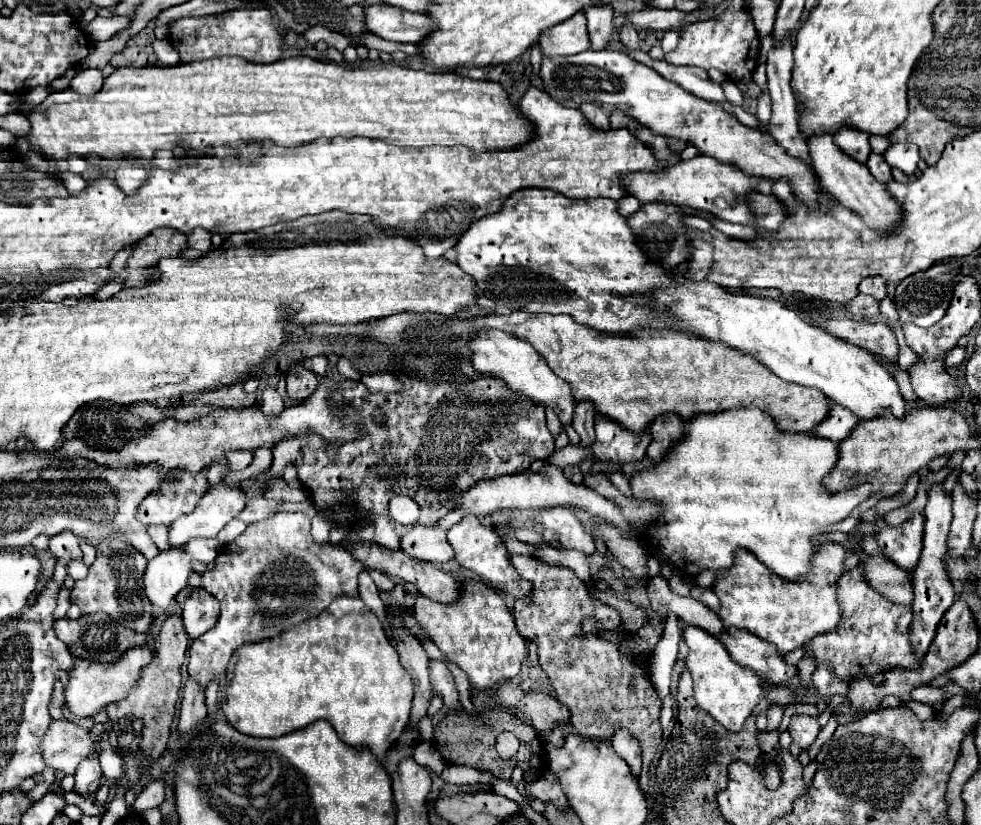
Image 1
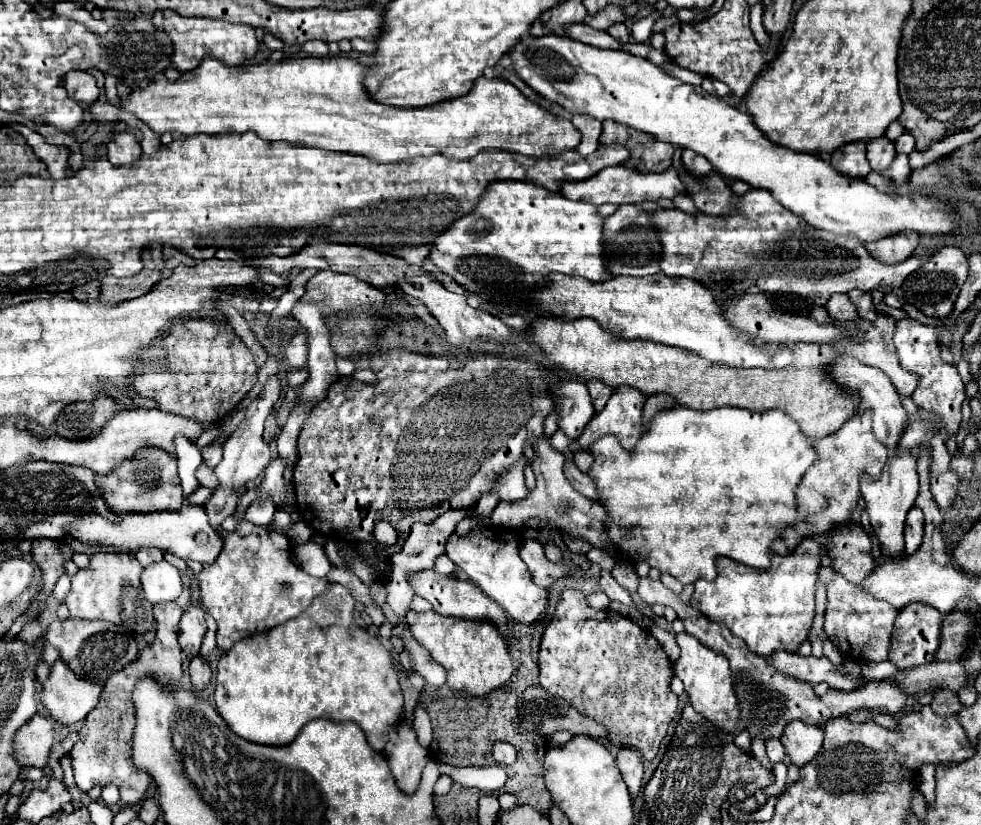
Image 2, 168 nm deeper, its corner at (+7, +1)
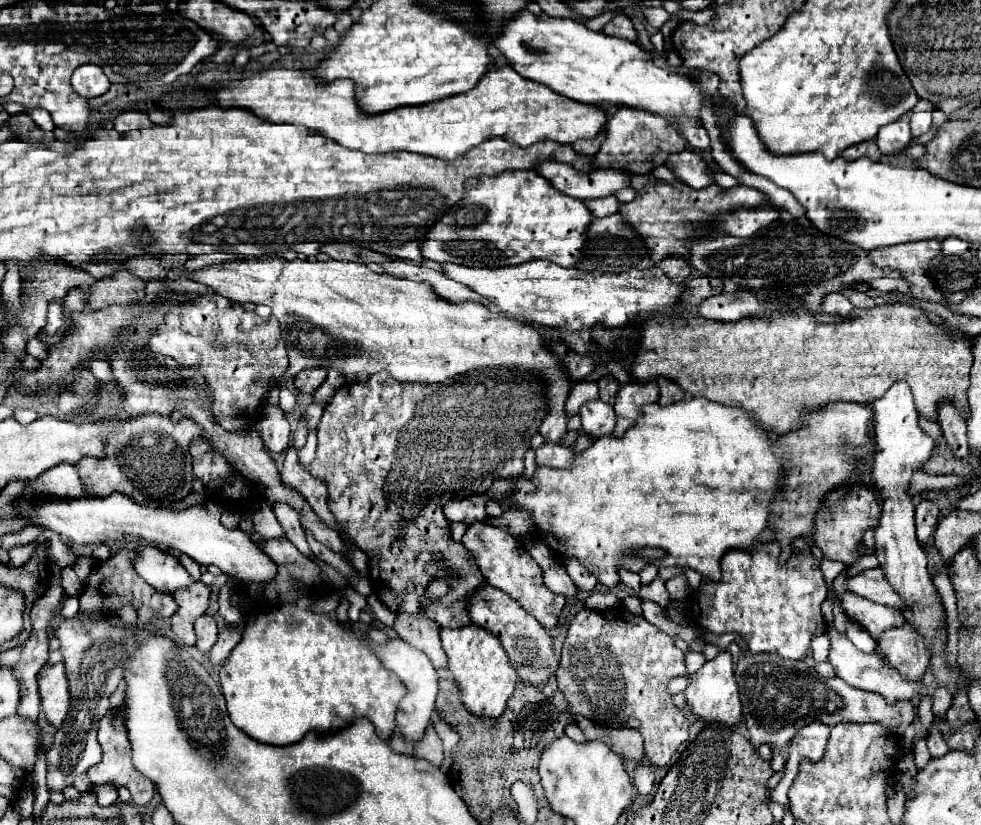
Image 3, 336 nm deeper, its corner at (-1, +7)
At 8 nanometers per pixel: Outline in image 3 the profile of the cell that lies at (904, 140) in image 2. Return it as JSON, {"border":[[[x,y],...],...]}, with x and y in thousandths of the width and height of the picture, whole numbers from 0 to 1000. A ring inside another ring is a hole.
{"border":[[[939,135],[939,137],[931,137],[929,139],[929,161],[931,166],[939,166],[941,161],[945,161],[949,154],[949,137],[947,135]]]}

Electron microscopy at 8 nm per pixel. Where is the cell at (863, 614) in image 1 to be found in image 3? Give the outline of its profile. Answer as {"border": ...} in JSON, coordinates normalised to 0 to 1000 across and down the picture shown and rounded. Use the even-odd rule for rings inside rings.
{"border":[[[853,702],[853,709],[849,704],[849,712],[857,726],[857,733],[859,733],[863,748],[867,753],[872,753],[874,758],[878,758],[880,762],[884,762],[890,775],[896,775],[900,765],[904,765],[908,760],[918,760],[923,755],[918,741],[914,741],[910,736],[900,736],[896,731],[884,728],[882,724],[872,724],[870,719],[865,721],[861,714],[855,716],[855,702]]]}

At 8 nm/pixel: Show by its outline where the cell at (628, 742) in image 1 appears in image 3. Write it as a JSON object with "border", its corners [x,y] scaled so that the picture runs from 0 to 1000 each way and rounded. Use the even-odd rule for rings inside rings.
{"border":[[[649,927],[647,939],[645,939],[645,952],[649,954],[649,959],[653,964],[662,964],[666,959],[666,952],[668,952],[666,930],[664,927]]]}

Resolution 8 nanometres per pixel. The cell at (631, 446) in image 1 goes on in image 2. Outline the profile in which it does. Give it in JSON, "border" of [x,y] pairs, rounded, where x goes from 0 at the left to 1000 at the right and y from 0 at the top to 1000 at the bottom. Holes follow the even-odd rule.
{"border":[[[631,469],[619,486],[613,501],[609,501],[596,518],[594,527],[586,535],[592,544],[600,544],[600,539],[615,527],[629,527],[631,537],[643,547],[651,530],[655,527],[653,498],[657,491],[657,479],[645,469]]]}

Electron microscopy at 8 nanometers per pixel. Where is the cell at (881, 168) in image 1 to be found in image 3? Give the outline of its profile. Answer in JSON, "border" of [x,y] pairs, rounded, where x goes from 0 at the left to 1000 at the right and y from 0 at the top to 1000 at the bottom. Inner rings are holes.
{"border":[[[927,139],[916,142],[910,149],[904,149],[896,156],[894,164],[894,178],[898,185],[914,185],[920,178],[925,178],[929,171],[929,159],[927,159]]]}

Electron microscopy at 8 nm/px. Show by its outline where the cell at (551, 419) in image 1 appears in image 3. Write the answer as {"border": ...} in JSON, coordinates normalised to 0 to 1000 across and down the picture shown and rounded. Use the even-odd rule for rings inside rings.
{"border":[[[600,462],[586,464],[584,472],[582,472],[582,479],[580,479],[580,484],[578,484],[578,491],[576,491],[578,505],[588,503],[590,493],[592,493],[596,486],[602,486],[602,484],[611,484],[609,464],[600,464]]]}

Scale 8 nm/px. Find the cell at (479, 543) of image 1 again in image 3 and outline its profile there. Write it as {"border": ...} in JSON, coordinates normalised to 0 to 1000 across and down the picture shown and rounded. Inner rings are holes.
{"border":[[[484,634],[484,636],[478,636],[476,646],[472,648],[472,661],[482,670],[484,680],[498,709],[519,719],[554,760],[564,762],[568,758],[568,750],[576,733],[576,724],[566,721],[556,709],[547,707],[551,702],[551,687],[543,680],[543,675],[537,670],[537,665],[533,665],[533,661],[523,648],[519,648],[517,644],[513,644],[509,639],[501,639],[496,634]]]}

